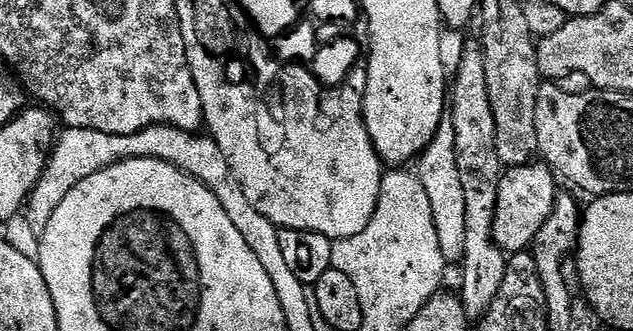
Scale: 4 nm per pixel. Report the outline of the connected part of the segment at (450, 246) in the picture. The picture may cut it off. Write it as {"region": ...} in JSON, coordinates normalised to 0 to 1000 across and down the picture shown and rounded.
{"region":[[[709,353],[694,375],[690,408],[668,465],[664,465],[659,532],[671,565],[684,634],[684,668],[690,683],[698,776],[709,801],[730,792],[735,752],[735,577],[730,574],[728,517],[724,514],[720,462],[720,399]]]}

